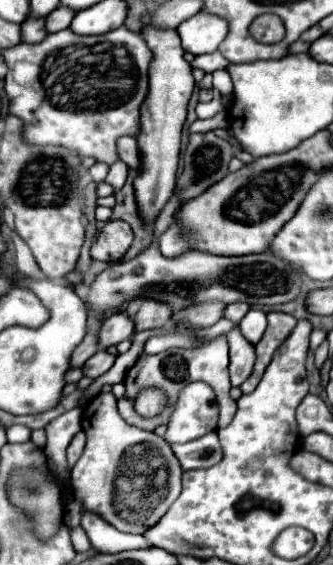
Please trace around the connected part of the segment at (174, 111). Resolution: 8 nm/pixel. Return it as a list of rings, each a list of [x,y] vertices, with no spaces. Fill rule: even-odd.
[[[144,28],[142,36],[148,40],[150,50],[154,52],[154,60],[150,64],[150,90],[142,104],[142,132],[136,138],[138,146],[142,148],[142,160],[146,160],[146,164],[134,180],[134,188],[140,216],[144,220],[154,220],[176,186],[180,134],[186,120],[186,106],[196,84],[192,78],[192,68],[184,60],[184,50],[176,32],[158,32],[158,28]]]

